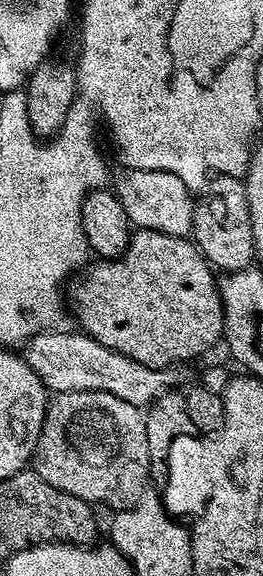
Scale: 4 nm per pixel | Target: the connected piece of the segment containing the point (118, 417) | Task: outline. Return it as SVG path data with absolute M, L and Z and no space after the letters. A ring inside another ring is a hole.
M104 390L57 393L47 402L30 465L39 477L50 483L50 487L78 495L78 499L93 507L105 505L109 511L130 508L139 499L142 489L150 485L151 457L147 446L145 414L124 399Z

